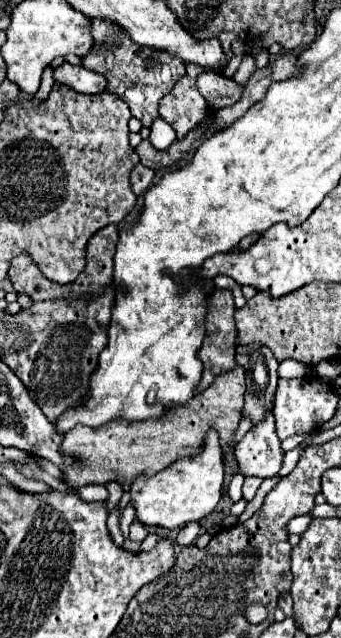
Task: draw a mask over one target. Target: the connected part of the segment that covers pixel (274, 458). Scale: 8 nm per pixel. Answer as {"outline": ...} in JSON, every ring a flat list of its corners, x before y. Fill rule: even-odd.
{"outline":[[265,415,263,421,255,423,247,431,247,435,235,445,235,475,241,473,245,477,275,477,281,469,283,451,281,441,275,433,273,415]]}

